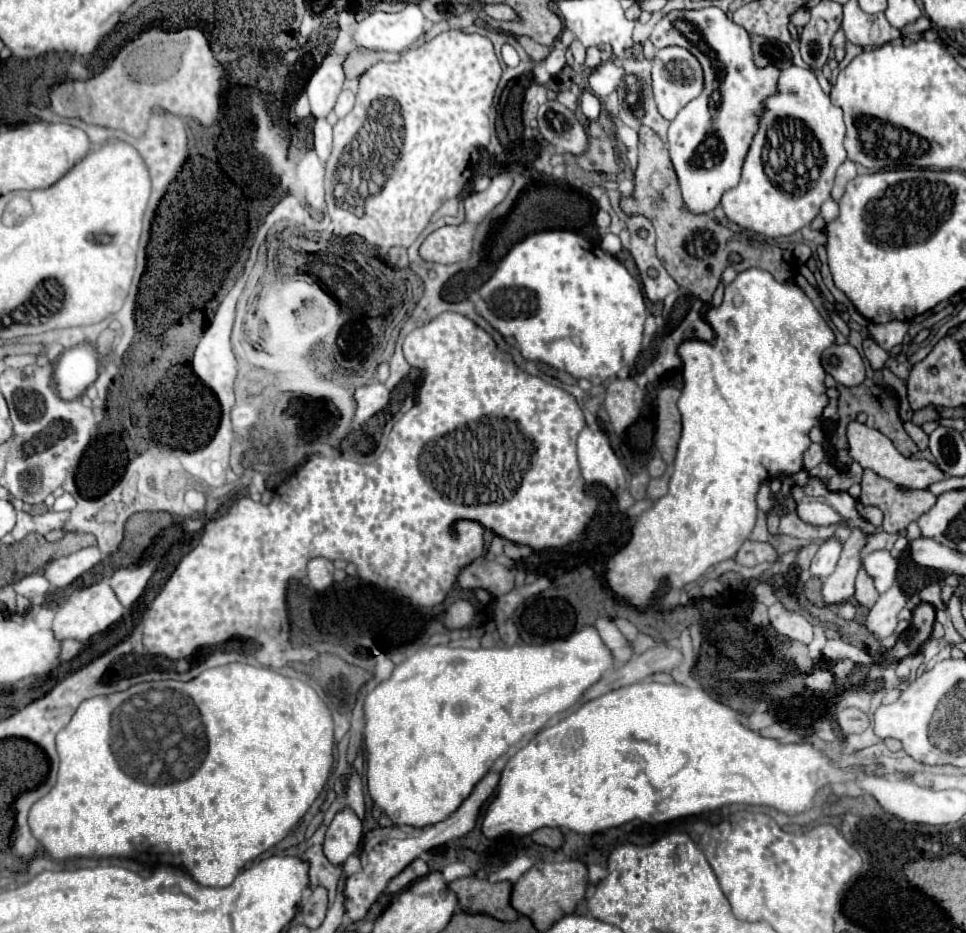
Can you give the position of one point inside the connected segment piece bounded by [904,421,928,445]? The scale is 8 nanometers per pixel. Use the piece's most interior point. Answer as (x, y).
(918, 436)

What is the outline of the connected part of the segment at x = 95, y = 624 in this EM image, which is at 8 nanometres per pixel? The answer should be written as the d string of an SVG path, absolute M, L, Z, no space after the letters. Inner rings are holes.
M104 579L100 583L94 583L92 587L86 587L86 589L80 589L74 593L72 601L66 603L54 619L54 633L62 641L70 639L70 637L78 639L78 641L88 641L92 635L106 631L110 625L114 625L118 619L122 619L122 615L124 615L124 605L118 601L114 589L110 589L108 579Z

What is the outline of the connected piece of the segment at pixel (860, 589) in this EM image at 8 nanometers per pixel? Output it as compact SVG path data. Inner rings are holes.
M858 571L858 577L856 577L856 593L854 593L854 601L860 605L860 607L866 607L870 609L878 599L878 591L874 589L874 583L872 579L864 573L864 571Z

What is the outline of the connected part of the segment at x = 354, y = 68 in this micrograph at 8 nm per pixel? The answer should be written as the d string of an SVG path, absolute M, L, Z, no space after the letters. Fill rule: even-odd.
M354 49L348 59L344 61L344 73L346 73L346 79L356 79L360 73L364 73L370 65L374 65L376 61L380 59L386 59L386 61L392 61L394 55L388 53L388 57L384 53L378 53L378 51L368 51L368 49Z

